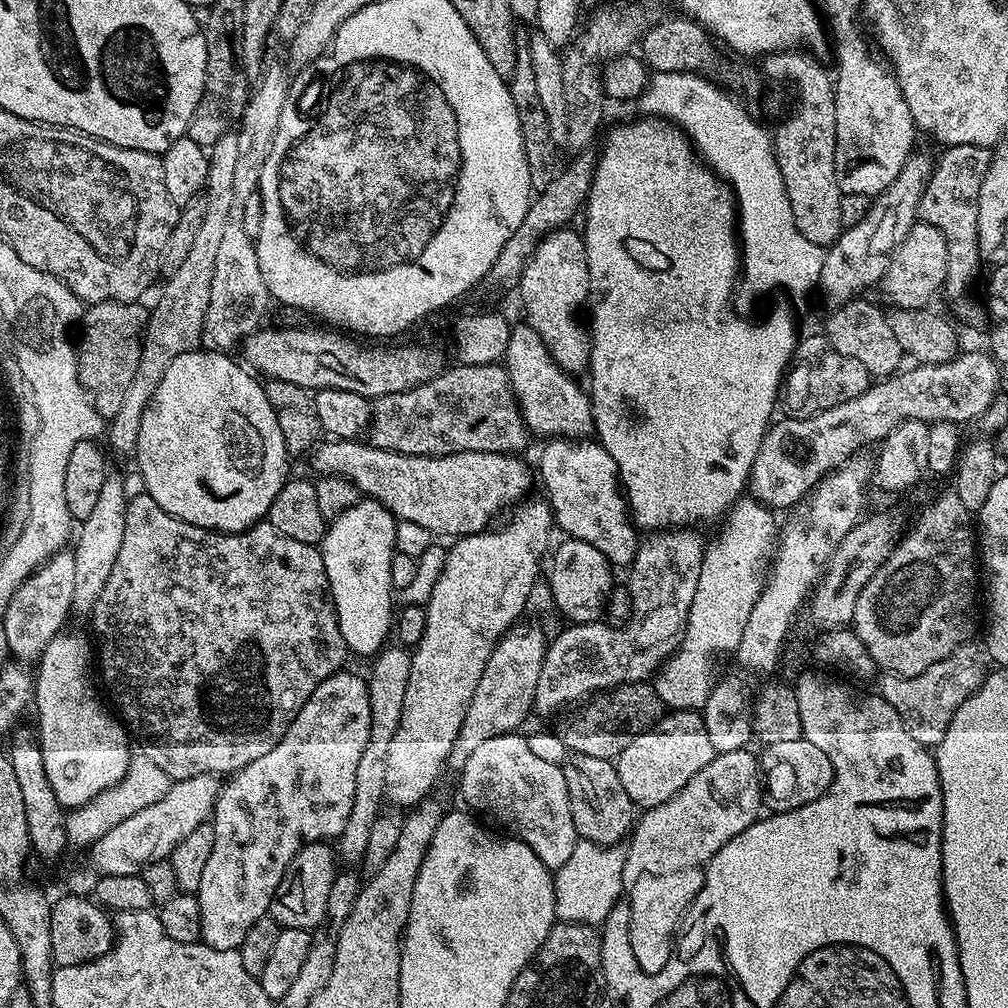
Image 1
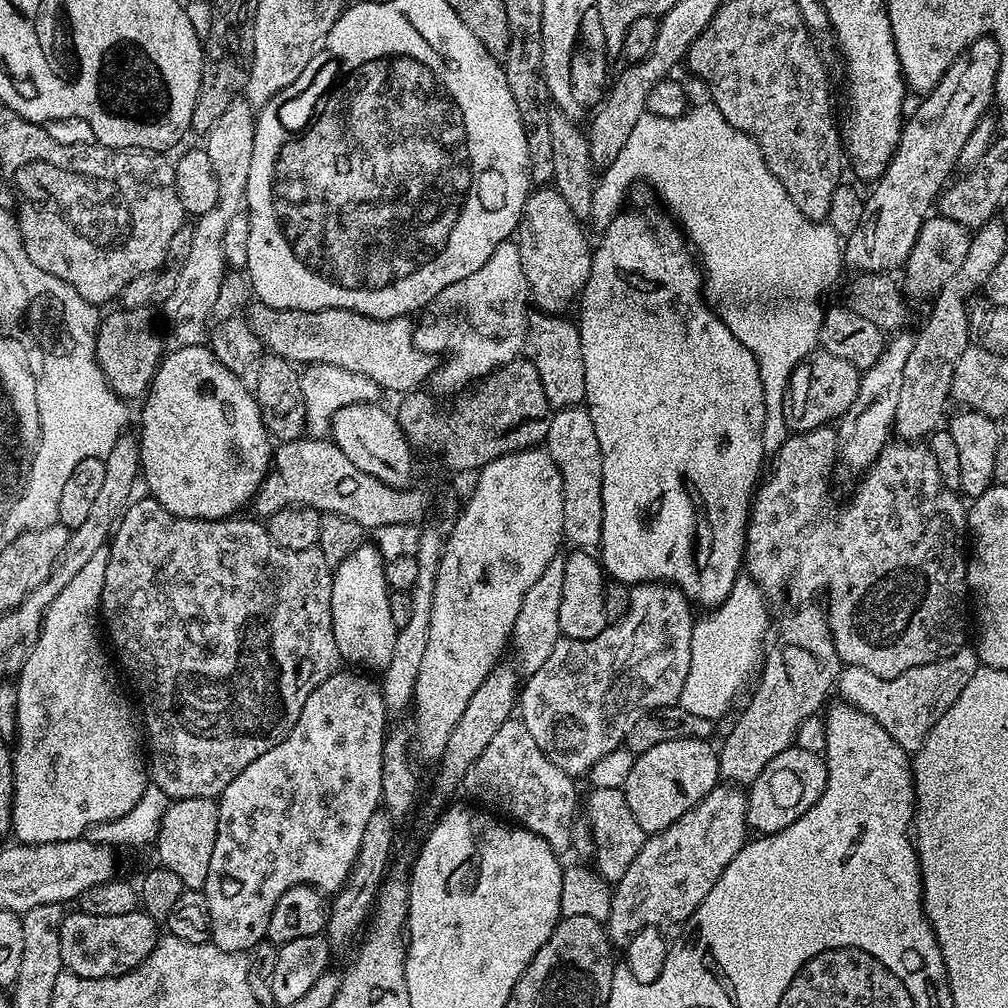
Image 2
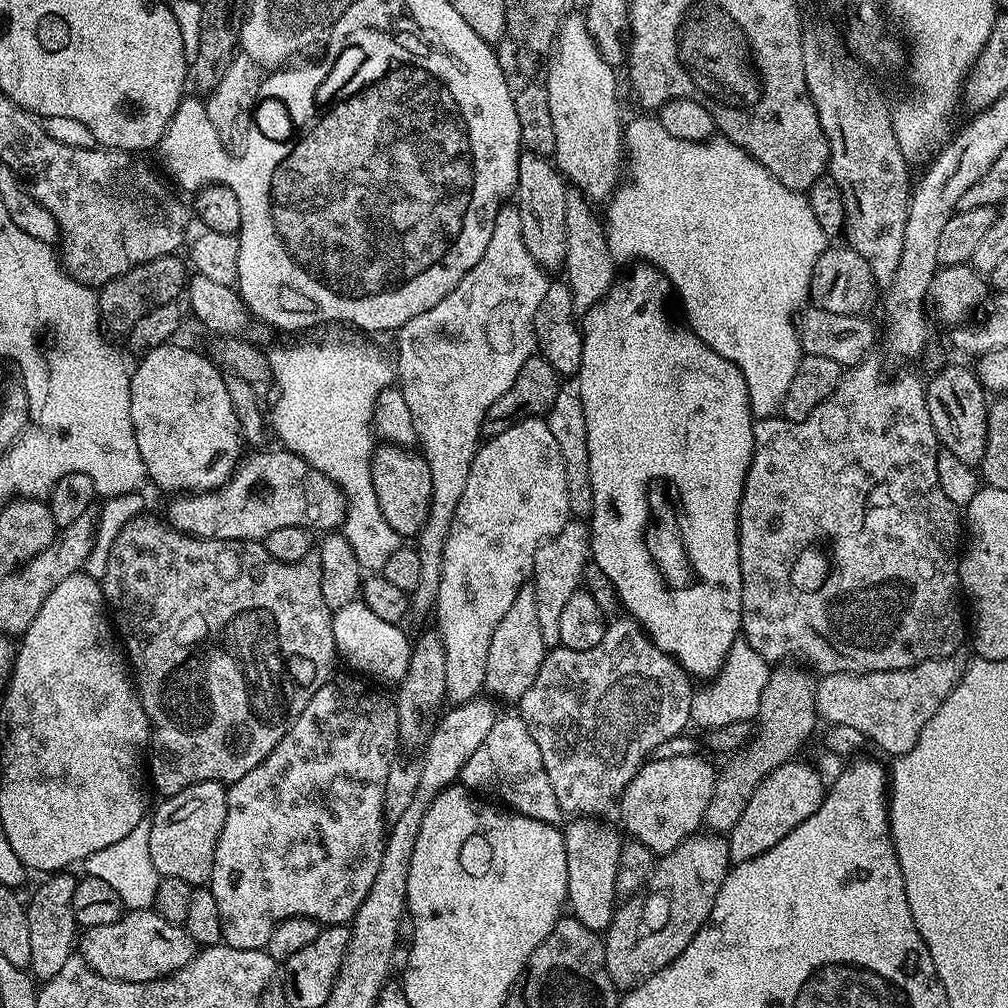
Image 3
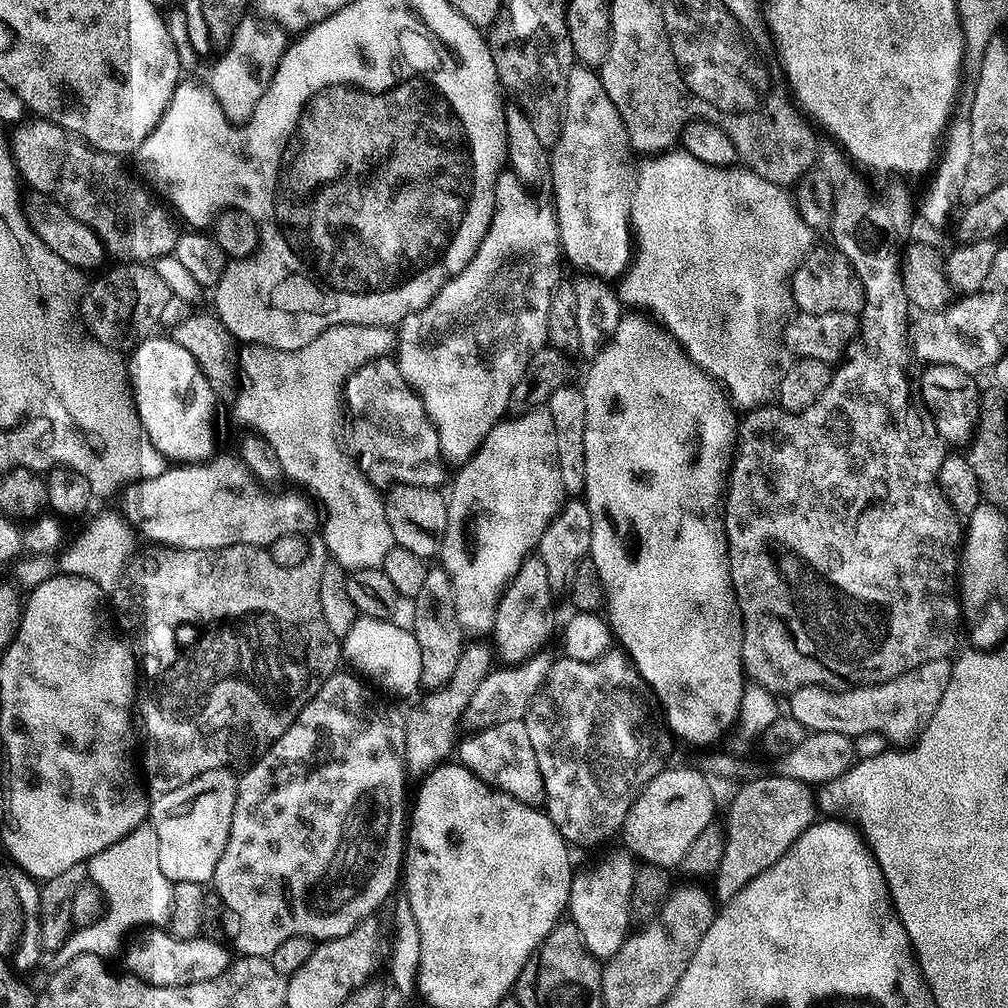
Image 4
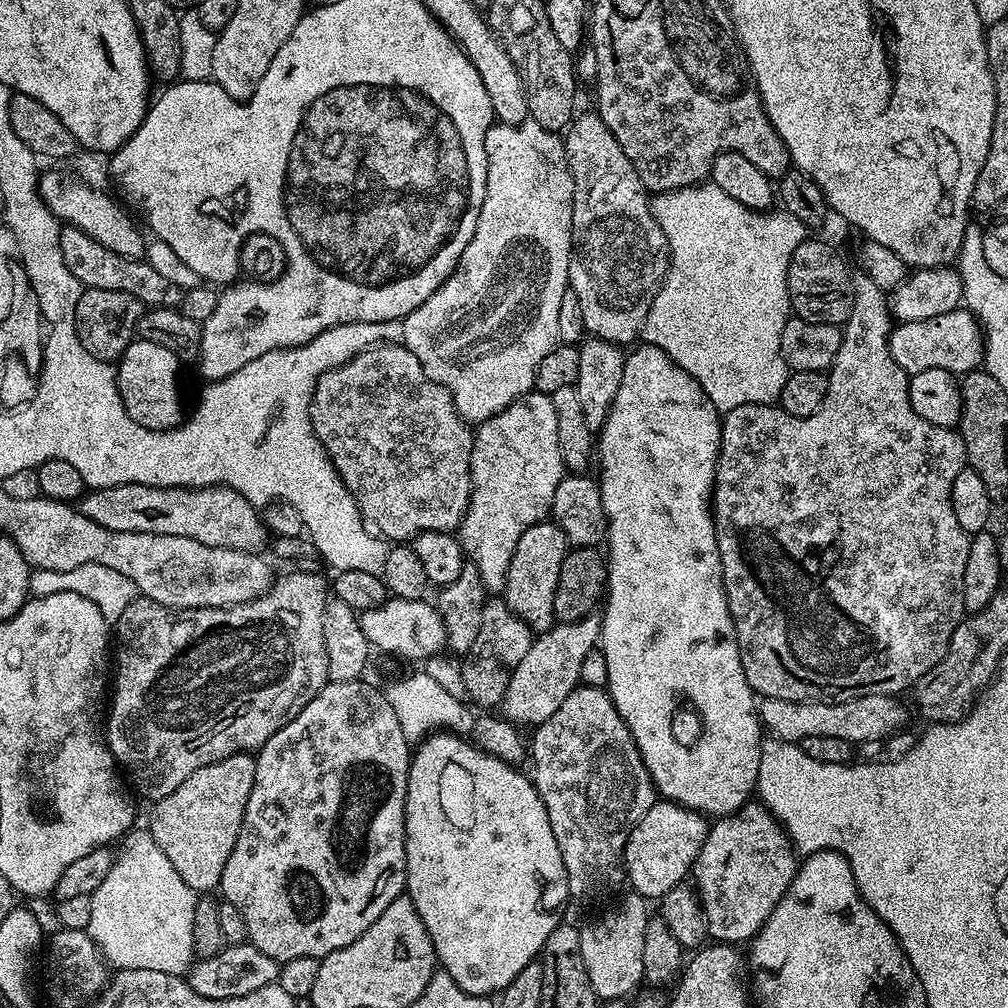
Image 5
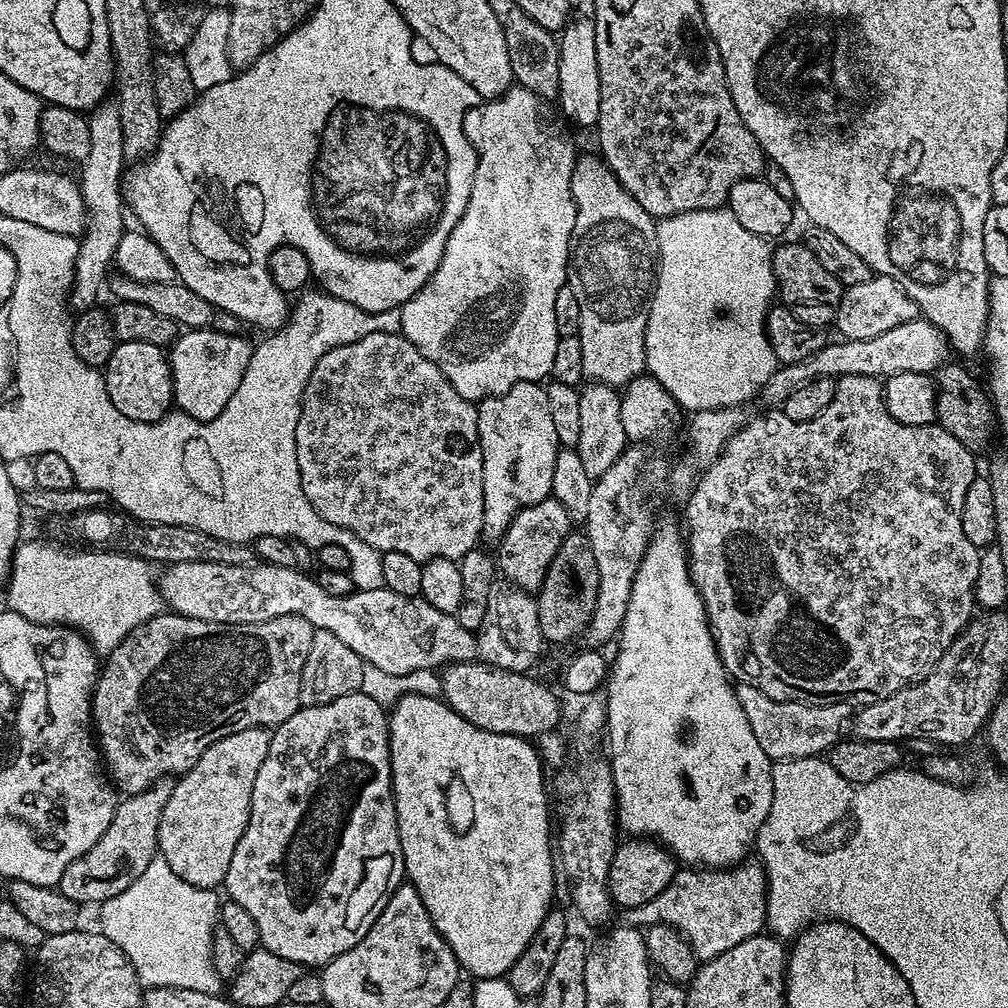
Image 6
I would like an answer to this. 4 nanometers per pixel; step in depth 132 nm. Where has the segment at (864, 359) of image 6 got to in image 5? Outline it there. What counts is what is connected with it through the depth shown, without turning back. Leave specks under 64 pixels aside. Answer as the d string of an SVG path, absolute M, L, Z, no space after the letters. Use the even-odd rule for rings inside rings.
M961 306L950 314L926 318L926 322L900 322L888 335L888 349L898 366L906 373L922 370L946 370L953 374L975 372L984 358L982 325L967 308Z

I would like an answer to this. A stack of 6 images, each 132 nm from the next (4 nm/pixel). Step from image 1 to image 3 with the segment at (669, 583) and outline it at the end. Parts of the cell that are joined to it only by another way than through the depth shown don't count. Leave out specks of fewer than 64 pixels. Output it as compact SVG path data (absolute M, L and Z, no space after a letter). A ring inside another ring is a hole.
M623 618L607 625L604 629L602 642L598 646L590 646L590 650L570 650L563 646L557 646L547 653L542 662L542 670L538 670L538 678L534 678L534 686L526 690L526 694L518 702L518 714L526 722L534 742L538 742L538 750L542 750L542 766L546 766L546 774L550 774L550 786L554 786L554 794L558 794L560 809L566 814L576 818L596 818L608 807L615 805L620 795L626 790L626 786L634 778L634 774L649 759L652 750L657 749L662 742L681 735L684 727L689 727L692 718L692 688L690 677L684 667L672 656L668 656L648 637L647 632L641 628L637 620Z

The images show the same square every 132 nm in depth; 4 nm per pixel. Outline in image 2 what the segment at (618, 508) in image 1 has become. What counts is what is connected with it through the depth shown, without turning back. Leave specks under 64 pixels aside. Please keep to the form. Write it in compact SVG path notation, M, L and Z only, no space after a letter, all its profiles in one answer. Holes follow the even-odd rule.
M587 407L562 408L553 411L546 451L554 466L562 474L562 522L564 540L580 550L596 550L602 534L602 454L598 450L598 438L594 435L594 422L590 422Z

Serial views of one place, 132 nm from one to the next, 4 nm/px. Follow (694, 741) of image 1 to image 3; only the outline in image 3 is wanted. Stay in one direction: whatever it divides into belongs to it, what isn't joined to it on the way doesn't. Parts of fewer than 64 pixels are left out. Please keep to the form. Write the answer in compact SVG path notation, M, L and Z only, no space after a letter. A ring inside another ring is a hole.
M697 754L649 759L637 770L620 795L618 809L620 820L624 823L623 831L628 831L635 843L649 848L653 857L659 858L667 852L673 852L682 841L701 831L706 806L710 806L710 794L714 794L717 774L717 769L711 768L702 757Z

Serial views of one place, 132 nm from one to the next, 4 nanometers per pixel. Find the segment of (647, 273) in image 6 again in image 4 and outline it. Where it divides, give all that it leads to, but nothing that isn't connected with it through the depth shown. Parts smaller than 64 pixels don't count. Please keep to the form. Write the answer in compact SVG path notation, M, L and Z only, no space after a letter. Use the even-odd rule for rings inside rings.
M573 66L568 75L568 86L566 92L566 102L564 103L564 121L562 122L562 130L558 142L550 152L550 185L552 184L552 192L556 195L556 204L554 203L554 211L556 213L556 221L560 227L560 246L562 256L565 261L568 260L576 268L581 268L581 273L587 274L592 278L612 278L608 276L623 277L627 272L630 259L634 254L634 233L632 230L632 199L636 193L636 178L638 175L637 165L632 165L632 156L634 157L634 149L628 142L626 134L626 126L622 122L622 118L618 114L618 110L614 106L614 102L610 102L610 94L606 94L606 86L602 86L599 71L586 68L583 66Z

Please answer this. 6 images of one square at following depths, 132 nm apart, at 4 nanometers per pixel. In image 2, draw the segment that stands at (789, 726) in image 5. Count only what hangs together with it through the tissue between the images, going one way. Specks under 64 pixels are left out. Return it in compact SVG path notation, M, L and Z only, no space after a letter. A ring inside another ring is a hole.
M972 646L959 648L957 652L938 662L930 662L926 666L914 666L889 680L878 678L878 674L870 674L870 670L862 670L862 666L849 664L841 667L840 670L839 699L843 703L852 704L858 710L862 710L862 714L870 714L870 718L874 718L874 722L878 722L878 726L882 726L882 730L886 730L886 734L890 734L890 738L894 738L894 742L898 742L898 746L902 746L909 754L915 754L924 745L928 731L940 721L942 714L946 714L946 710L950 710L950 706L954 706L958 694L962 694L962 690L966 690L966 682L970 682L970 678L974 678L976 669L979 667L981 667L981 662L976 656L975 647Z

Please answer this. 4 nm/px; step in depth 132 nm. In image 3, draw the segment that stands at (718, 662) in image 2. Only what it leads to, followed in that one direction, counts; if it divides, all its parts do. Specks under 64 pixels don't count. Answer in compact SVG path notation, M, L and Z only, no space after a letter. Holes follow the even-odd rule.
M737 638L734 646L730 646L730 654L726 654L720 671L705 683L708 685L701 692L699 689L693 695L691 723L703 730L711 730L743 720L755 721L760 714L762 690L766 690L769 675L769 661L764 660L762 654L758 654L758 650L754 650L747 640Z

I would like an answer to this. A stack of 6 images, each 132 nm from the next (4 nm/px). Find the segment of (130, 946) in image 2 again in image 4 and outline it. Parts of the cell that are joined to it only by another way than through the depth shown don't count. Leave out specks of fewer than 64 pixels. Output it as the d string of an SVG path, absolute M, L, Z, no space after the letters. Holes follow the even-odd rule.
M160 930L157 936L144 936L137 944L129 943L123 949L124 964L129 973L158 986L186 986L194 982L206 982L218 978L230 963L229 949L221 941L197 938L183 940L174 938L167 930Z

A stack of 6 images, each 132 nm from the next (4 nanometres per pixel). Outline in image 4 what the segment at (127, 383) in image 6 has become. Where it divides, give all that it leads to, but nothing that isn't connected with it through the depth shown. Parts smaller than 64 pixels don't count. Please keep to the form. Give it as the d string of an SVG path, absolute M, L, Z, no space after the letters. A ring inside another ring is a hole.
M153 334L137 344L130 356L136 416L165 461L182 465L211 460L217 451L216 432L212 429L216 420L217 389L183 346L167 335L160 335Z

